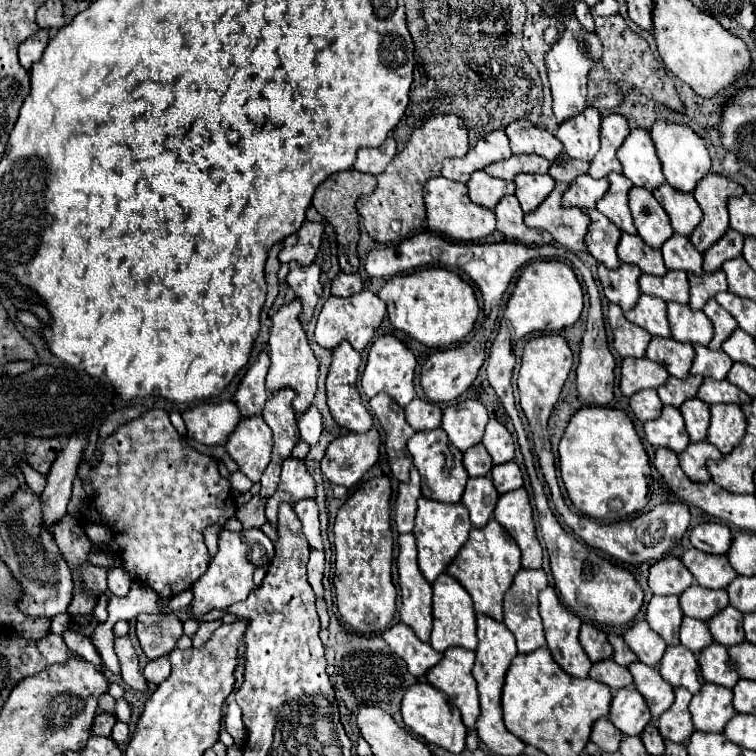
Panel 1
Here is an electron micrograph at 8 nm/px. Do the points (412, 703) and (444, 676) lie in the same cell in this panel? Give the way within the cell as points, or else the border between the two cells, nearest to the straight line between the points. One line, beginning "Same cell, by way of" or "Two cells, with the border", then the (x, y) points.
Two cells, with the border (427, 682), (431, 683), (436, 689), (443, 691), (449, 697), (449, 702), (452, 706), (456, 706), (460, 710), (462, 721), (467, 729)

